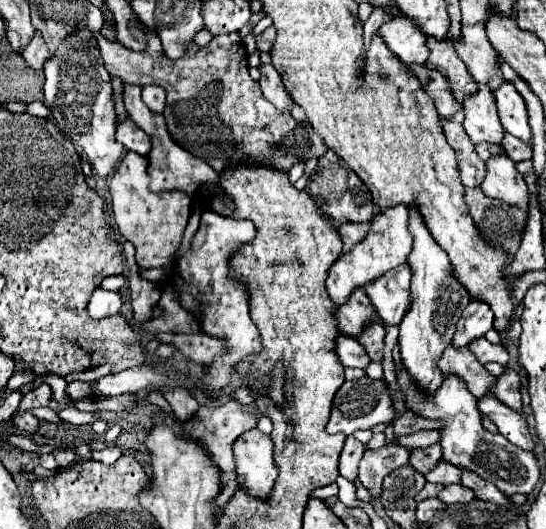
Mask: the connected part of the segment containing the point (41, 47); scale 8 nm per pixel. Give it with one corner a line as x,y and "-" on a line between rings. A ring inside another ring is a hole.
36,30
34,36
32,36
32,40
24,46
22,56
24,56
24,60
26,60
32,68
40,70
40,68
44,66
44,60
48,60
48,54
50,54
50,50
48,50
48,46
44,44
42,34

